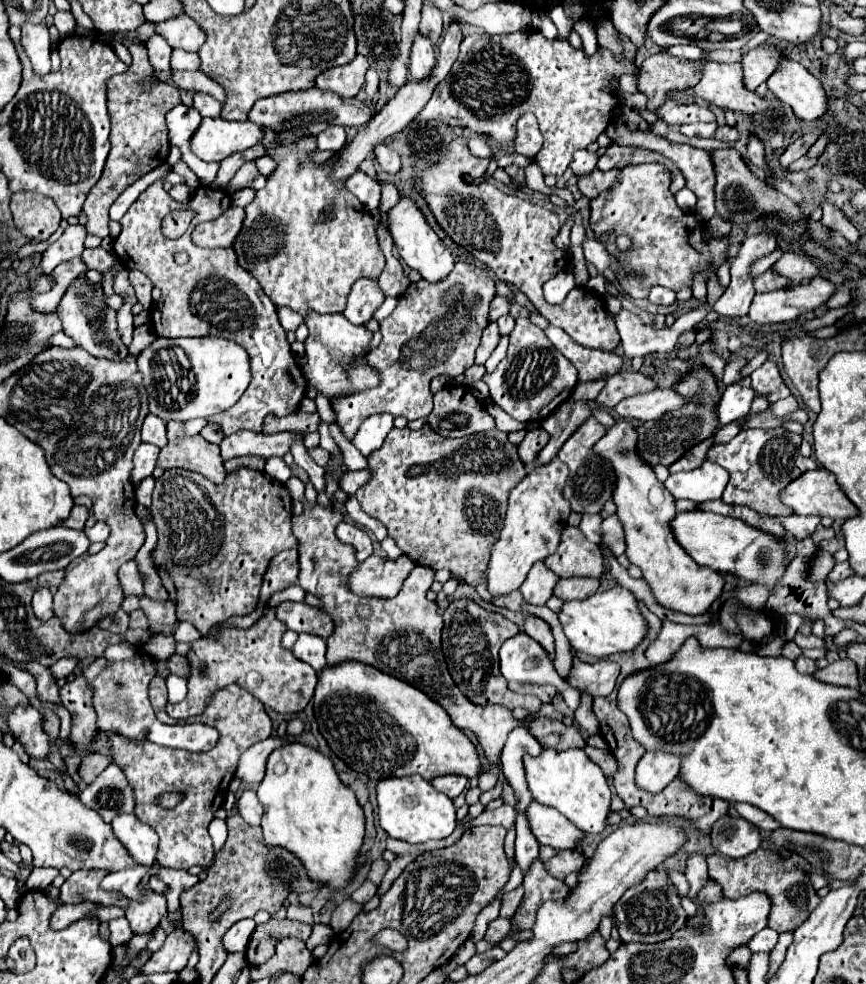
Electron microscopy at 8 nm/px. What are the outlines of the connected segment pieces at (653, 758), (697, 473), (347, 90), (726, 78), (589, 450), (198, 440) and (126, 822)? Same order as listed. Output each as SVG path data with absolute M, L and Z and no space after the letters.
M647 751L637 765L637 783L651 793L663 791L681 769L681 759L665 751Z
M705 461L703 467L689 473L675 473L665 481L667 491L673 497L687 497L695 503L721 499L721 493L727 485L727 471L711 461Z
M357 55L355 61L343 67L333 67L319 73L315 85L321 89L331 89L341 97L355 97L363 89L367 69L369 69L367 59L363 55Z
M705 63L703 77L693 89L701 99L735 113L757 115L769 109L765 97L745 87L741 63Z
M589 417L587 423L581 425L579 431L575 431L567 439L567 443L563 445L563 449L557 455L569 467L569 481L563 487L563 497L569 501L571 511L575 511L579 515L585 515L585 513L601 513L603 505L607 501L611 501L613 491L615 491L617 475L613 471L613 465L607 459L603 459L601 455L597 455L593 451L595 443L605 435L605 431L607 429L595 417Z
M167 421L169 443L161 449L157 467L163 469L189 469L205 475L213 483L225 479L223 459L219 457L219 445L207 443L201 435L185 435L183 421Z
M119 815L113 819L111 825L117 839L125 845L125 849L129 851L137 865L151 867L155 863L159 837L149 825L141 823L133 815Z

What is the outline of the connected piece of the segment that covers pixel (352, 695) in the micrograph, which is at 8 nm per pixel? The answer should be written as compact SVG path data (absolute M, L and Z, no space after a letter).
M343 661L325 667L317 675L313 707L319 731L331 751L353 771L369 779L381 781L415 773L425 781L449 773L473 779L481 773L475 745L451 723L441 705L435 705L435 701L413 685L379 673L371 665Z

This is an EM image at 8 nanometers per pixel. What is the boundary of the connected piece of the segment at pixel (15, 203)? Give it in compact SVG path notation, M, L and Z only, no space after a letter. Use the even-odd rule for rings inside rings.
M21 191L11 197L11 213L17 229L33 241L45 241L60 226L61 213L51 198Z

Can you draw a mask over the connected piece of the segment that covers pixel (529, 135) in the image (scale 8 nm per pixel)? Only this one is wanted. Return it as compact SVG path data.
M527 113L517 121L517 135L513 145L515 153L525 155L527 159L535 159L535 155L543 147L543 137L539 133L539 125L533 113Z

